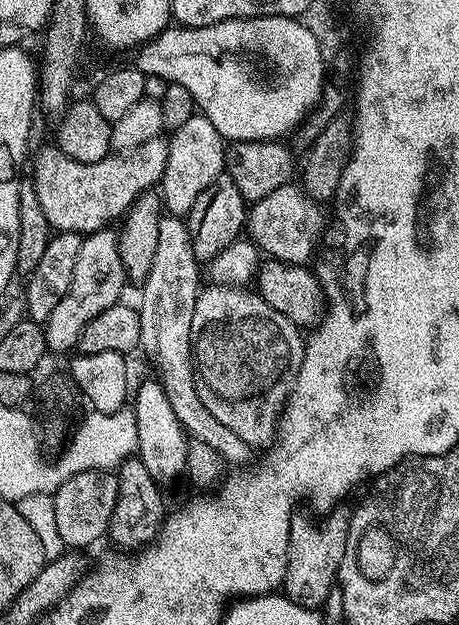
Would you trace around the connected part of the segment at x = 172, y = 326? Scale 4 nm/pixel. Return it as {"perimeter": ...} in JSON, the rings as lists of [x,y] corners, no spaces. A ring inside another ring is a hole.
{"perimeter":[[[162,215],[159,219],[156,255],[153,256],[151,270],[141,286],[142,305],[137,306],[142,332],[140,349],[155,361],[163,390],[185,432],[197,441],[208,443],[208,447],[218,449],[221,441],[230,443],[235,438],[232,431],[228,431],[228,427],[224,427],[224,423],[220,423],[216,415],[212,415],[212,411],[200,403],[194,379],[190,332],[200,292],[198,265],[200,261],[192,251],[192,239],[185,220],[178,215]]]}

